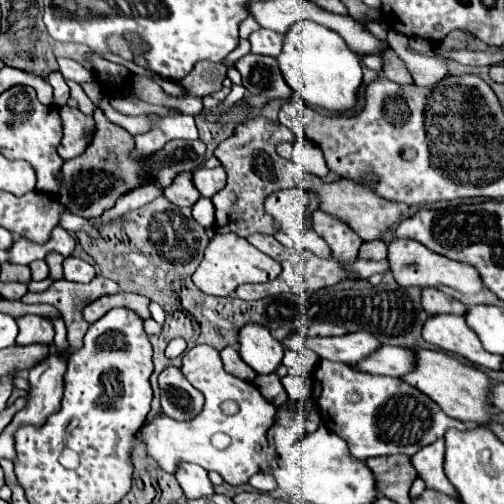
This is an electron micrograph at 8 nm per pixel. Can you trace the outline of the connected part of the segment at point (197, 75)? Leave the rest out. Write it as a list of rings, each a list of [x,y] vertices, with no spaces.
[[[198,61],[192,71],[182,79],[186,91],[194,97],[204,97],[222,87],[222,79],[226,77],[228,67],[224,63],[208,63]]]

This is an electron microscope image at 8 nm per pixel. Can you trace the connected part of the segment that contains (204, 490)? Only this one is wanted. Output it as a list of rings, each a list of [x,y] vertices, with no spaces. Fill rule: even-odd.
[[[182,463],[180,471],[176,473],[176,479],[178,479],[178,483],[180,483],[180,487],[188,499],[212,497],[216,493],[214,485],[208,479],[208,471],[198,467],[198,465]]]

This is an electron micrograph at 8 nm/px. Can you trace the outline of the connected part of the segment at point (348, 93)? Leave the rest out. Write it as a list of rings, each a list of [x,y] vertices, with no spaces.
[[[300,21],[284,33],[282,53],[276,57],[284,81],[292,91],[302,95],[310,107],[340,113],[356,103],[356,91],[362,83],[360,55],[356,55],[346,41],[332,29],[314,21]]]

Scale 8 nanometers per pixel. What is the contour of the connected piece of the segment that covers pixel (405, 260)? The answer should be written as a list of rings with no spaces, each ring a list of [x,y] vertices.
[[[394,239],[390,245],[390,269],[394,279],[402,285],[402,287],[432,287],[438,289],[454,299],[458,299],[460,303],[472,307],[472,305],[498,305],[502,303],[502,299],[496,299],[496,295],[492,295],[490,291],[484,291],[484,283],[480,283],[480,277],[476,275],[474,267],[468,267],[466,263],[456,263],[444,255],[438,255],[434,251],[430,251],[428,247],[424,247],[418,241],[412,239]]]

